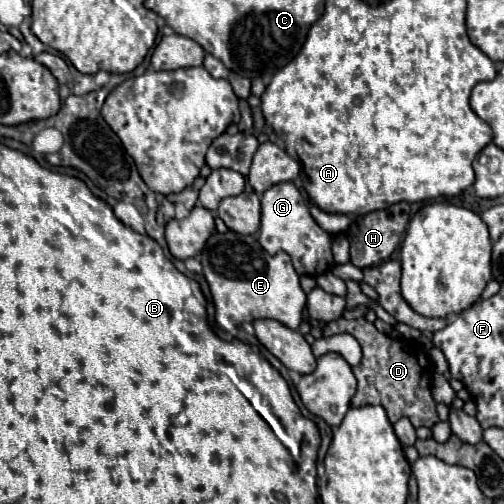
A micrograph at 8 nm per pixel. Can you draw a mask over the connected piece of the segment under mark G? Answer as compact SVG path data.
M292 181L278 183L262 195L262 225L258 241L270 255L286 251L292 257L298 275L318 277L332 269L332 235L314 221L306 197Z

